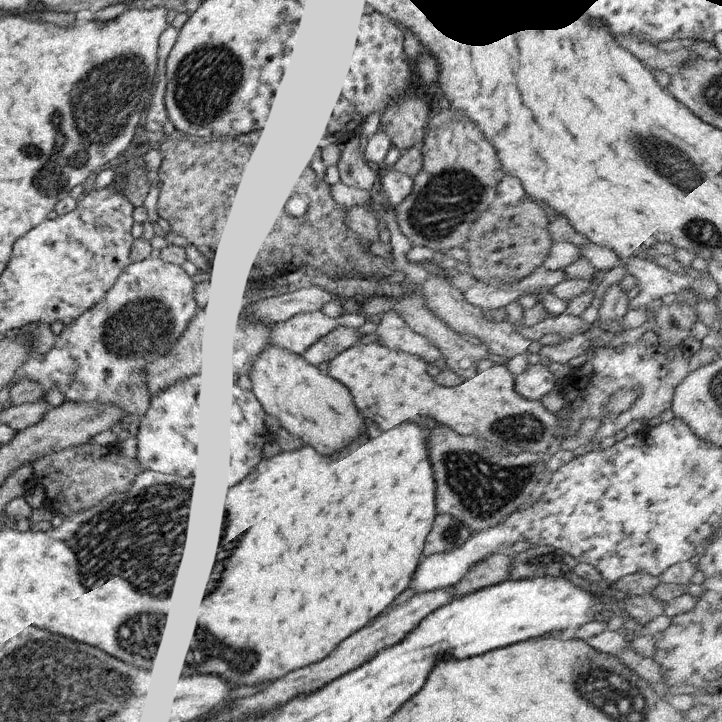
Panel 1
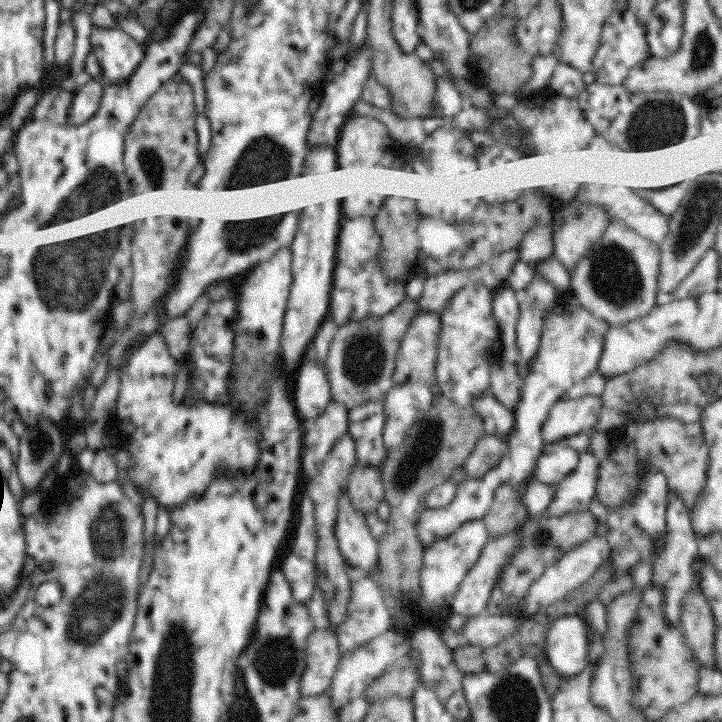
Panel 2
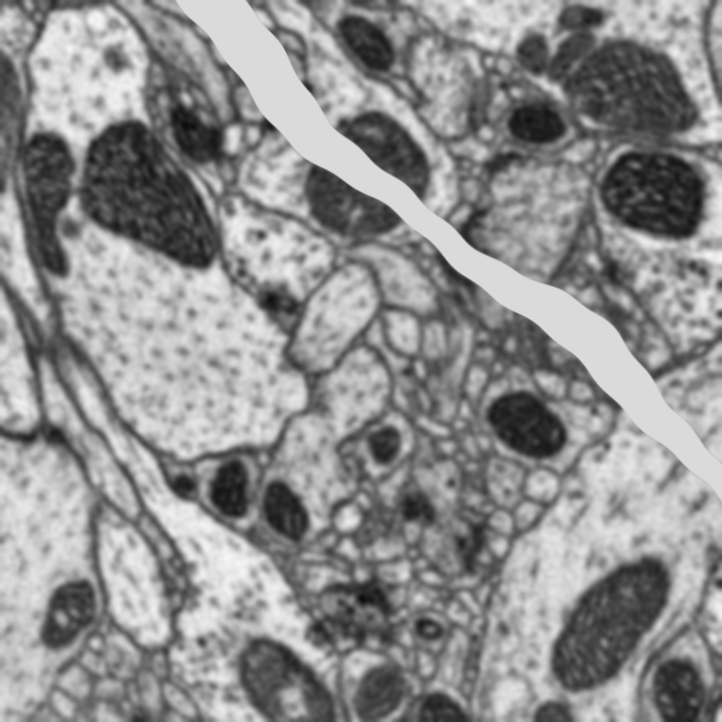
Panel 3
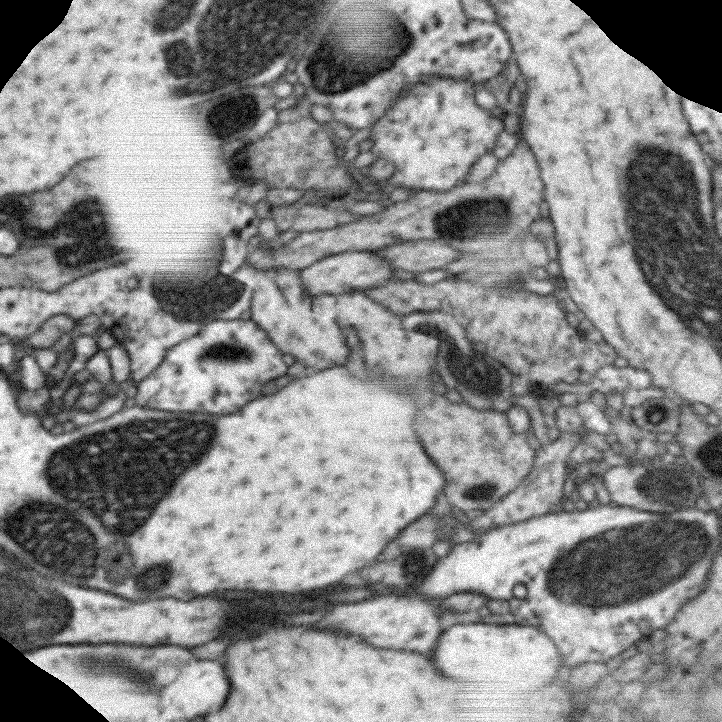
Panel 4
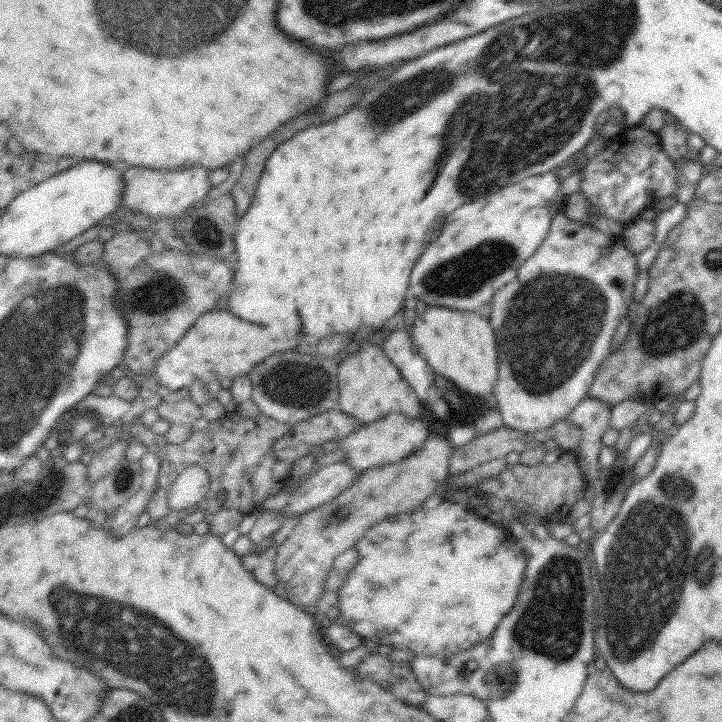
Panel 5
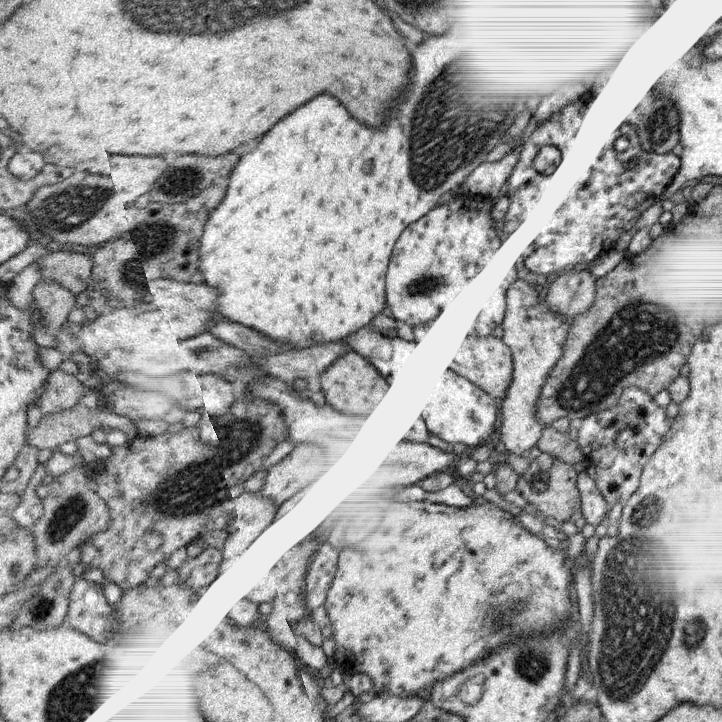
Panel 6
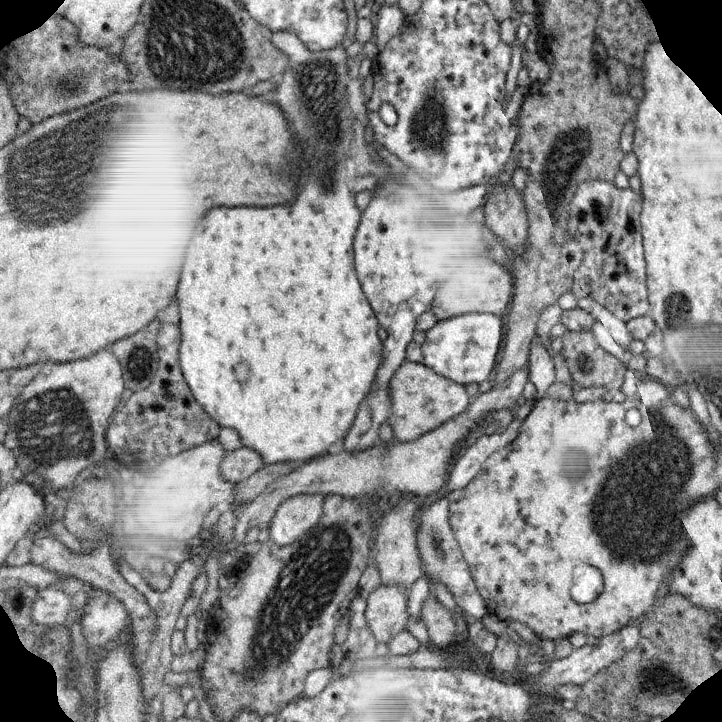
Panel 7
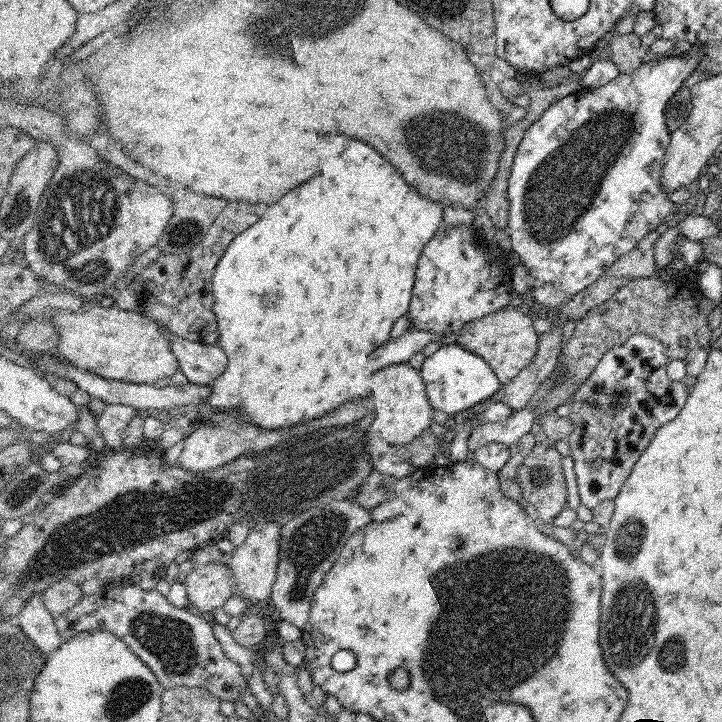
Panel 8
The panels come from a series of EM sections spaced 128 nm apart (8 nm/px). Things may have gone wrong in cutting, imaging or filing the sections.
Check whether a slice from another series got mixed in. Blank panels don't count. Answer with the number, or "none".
2

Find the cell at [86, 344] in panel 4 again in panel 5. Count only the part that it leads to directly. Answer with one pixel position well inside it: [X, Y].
[666, 221]

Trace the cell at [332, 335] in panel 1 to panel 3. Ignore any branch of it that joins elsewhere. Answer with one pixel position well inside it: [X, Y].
[404, 394]

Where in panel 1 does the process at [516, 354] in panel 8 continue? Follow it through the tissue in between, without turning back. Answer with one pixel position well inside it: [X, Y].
[313, 406]

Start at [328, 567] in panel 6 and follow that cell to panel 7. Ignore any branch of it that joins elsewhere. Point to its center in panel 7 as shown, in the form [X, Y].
[444, 558]

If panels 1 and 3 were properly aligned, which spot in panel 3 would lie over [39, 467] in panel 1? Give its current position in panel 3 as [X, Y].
[199, 97]

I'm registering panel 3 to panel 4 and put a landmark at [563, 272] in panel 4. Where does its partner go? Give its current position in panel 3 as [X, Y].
[522, 528]

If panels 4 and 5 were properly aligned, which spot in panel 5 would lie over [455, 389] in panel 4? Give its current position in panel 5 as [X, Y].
[311, 364]

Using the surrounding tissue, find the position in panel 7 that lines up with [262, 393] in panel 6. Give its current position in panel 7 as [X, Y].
[330, 481]

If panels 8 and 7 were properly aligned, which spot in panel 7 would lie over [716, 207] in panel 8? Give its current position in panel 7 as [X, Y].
[549, 16]

